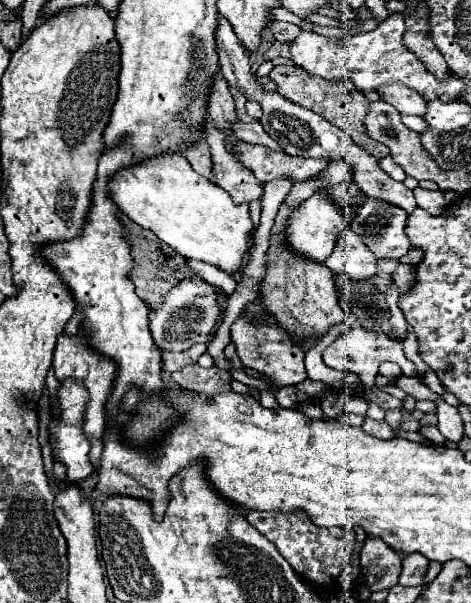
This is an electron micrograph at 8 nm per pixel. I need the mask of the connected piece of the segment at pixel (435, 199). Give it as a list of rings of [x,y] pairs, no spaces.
[[[415,188],[413,194],[415,194],[415,200],[417,200],[417,206],[419,208],[427,210],[433,216],[443,214],[443,210],[445,210],[447,204],[445,204],[445,196],[443,196],[441,190],[429,192],[429,190],[423,190],[423,188]]]

